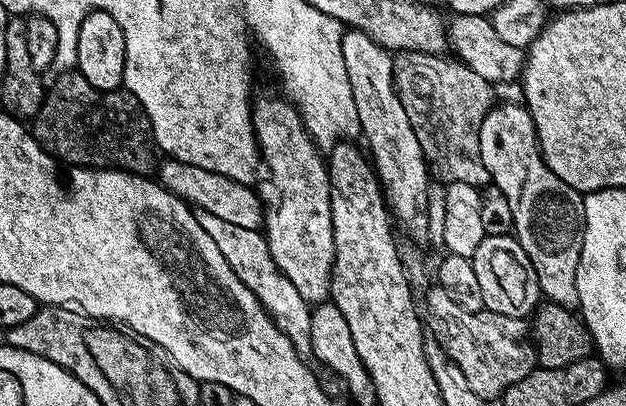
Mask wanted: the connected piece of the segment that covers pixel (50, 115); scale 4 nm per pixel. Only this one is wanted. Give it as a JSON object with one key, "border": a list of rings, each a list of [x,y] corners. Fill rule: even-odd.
{"border":[[[79,72],[61,75],[53,86],[51,83],[47,87],[44,103],[30,122],[32,134],[41,148],[61,163],[68,162],[64,164],[69,167],[127,170],[129,174],[151,175],[158,162],[158,150],[154,145],[152,126],[140,101],[123,88],[95,90]],[[80,106],[92,106],[92,110],[80,110]]]}

